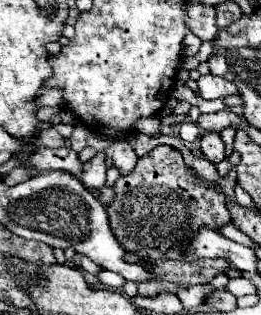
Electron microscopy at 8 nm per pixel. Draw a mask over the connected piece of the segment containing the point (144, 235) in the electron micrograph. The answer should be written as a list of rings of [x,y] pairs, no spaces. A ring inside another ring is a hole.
[[[156,147],[138,159],[132,173],[120,177],[114,185],[114,199],[106,205],[110,229],[126,253],[138,253],[146,261],[144,269],[150,281],[138,283],[138,295],[156,297],[160,293],[178,293],[182,287],[202,285],[212,281],[216,275],[226,273],[230,263],[222,257],[202,261],[170,261],[166,249],[180,245],[182,249],[190,243],[190,237],[202,229],[202,225],[220,229],[230,223],[230,211],[226,209],[226,197],[214,185],[202,185],[194,181],[196,173],[190,169],[182,153],[174,147]]]

